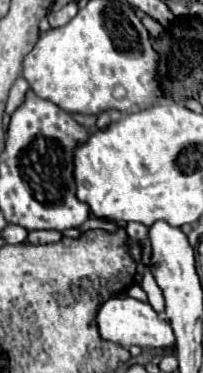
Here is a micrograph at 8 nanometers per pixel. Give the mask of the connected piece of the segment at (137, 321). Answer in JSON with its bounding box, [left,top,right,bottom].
[97,297,175,349]

